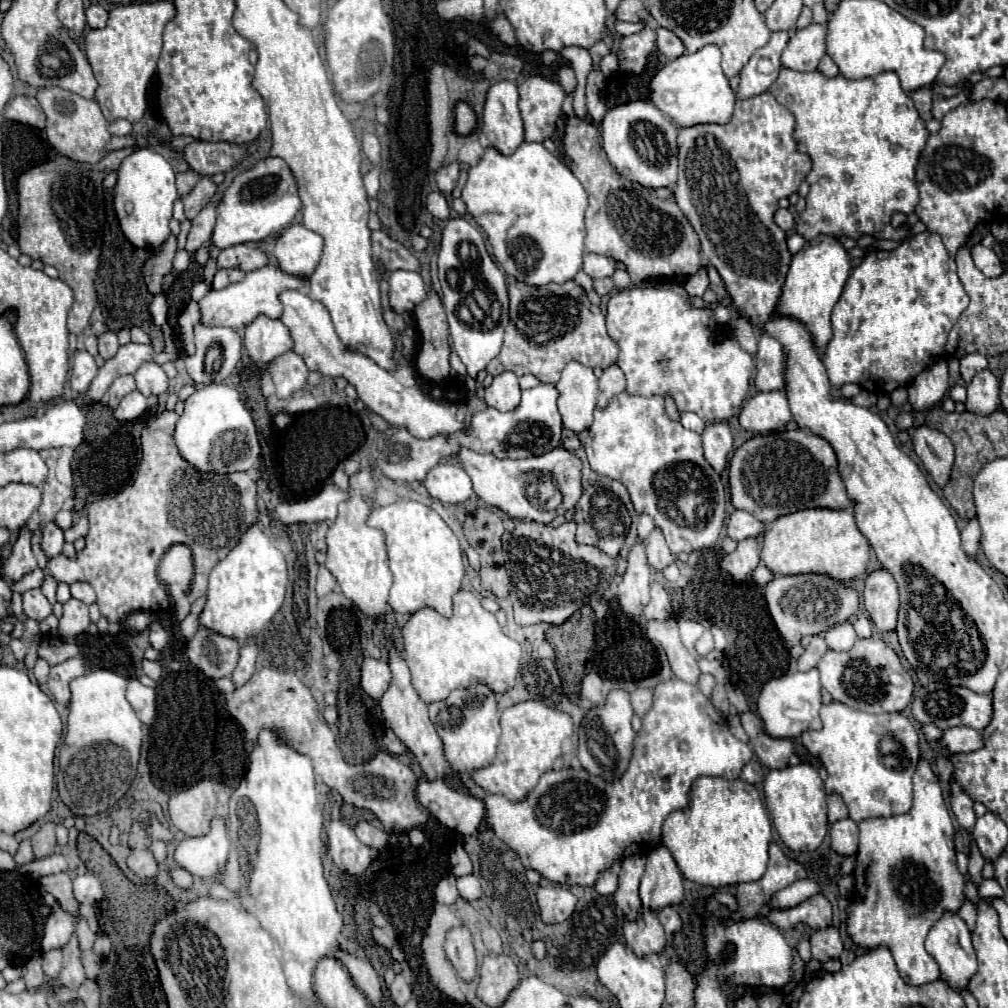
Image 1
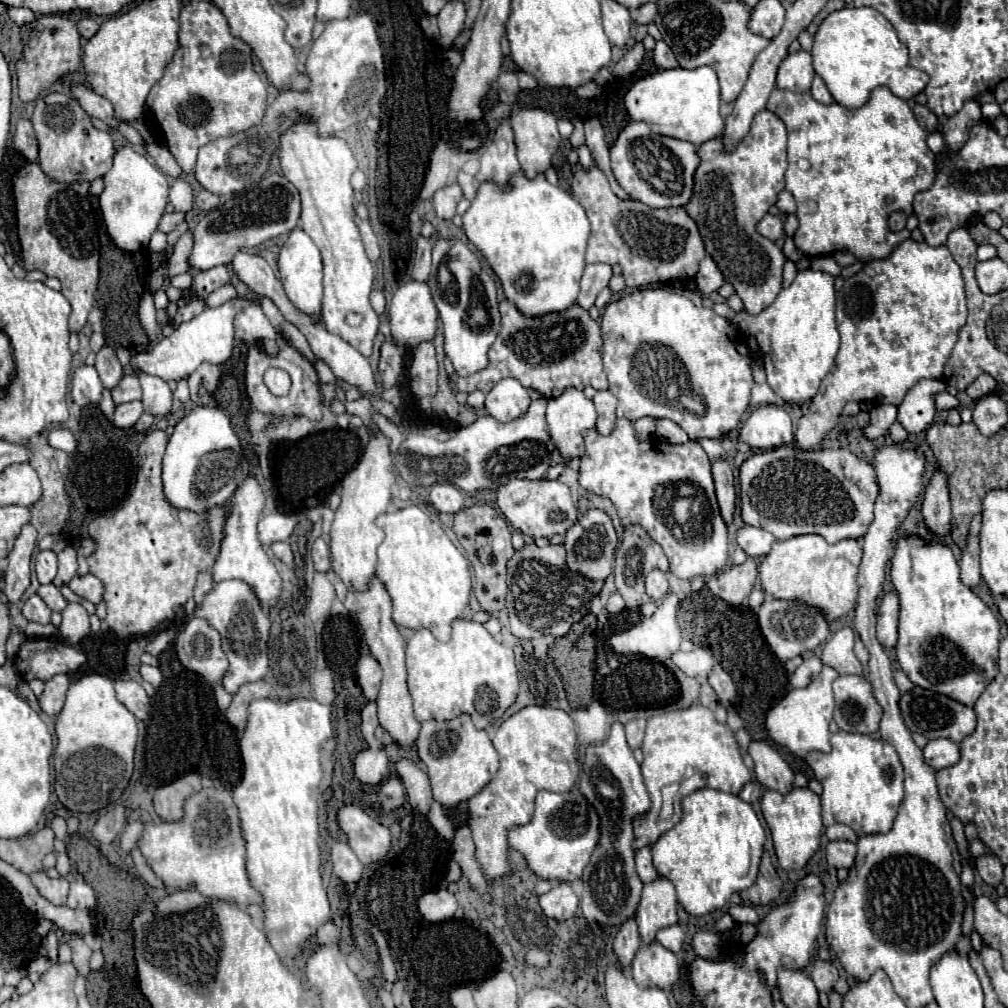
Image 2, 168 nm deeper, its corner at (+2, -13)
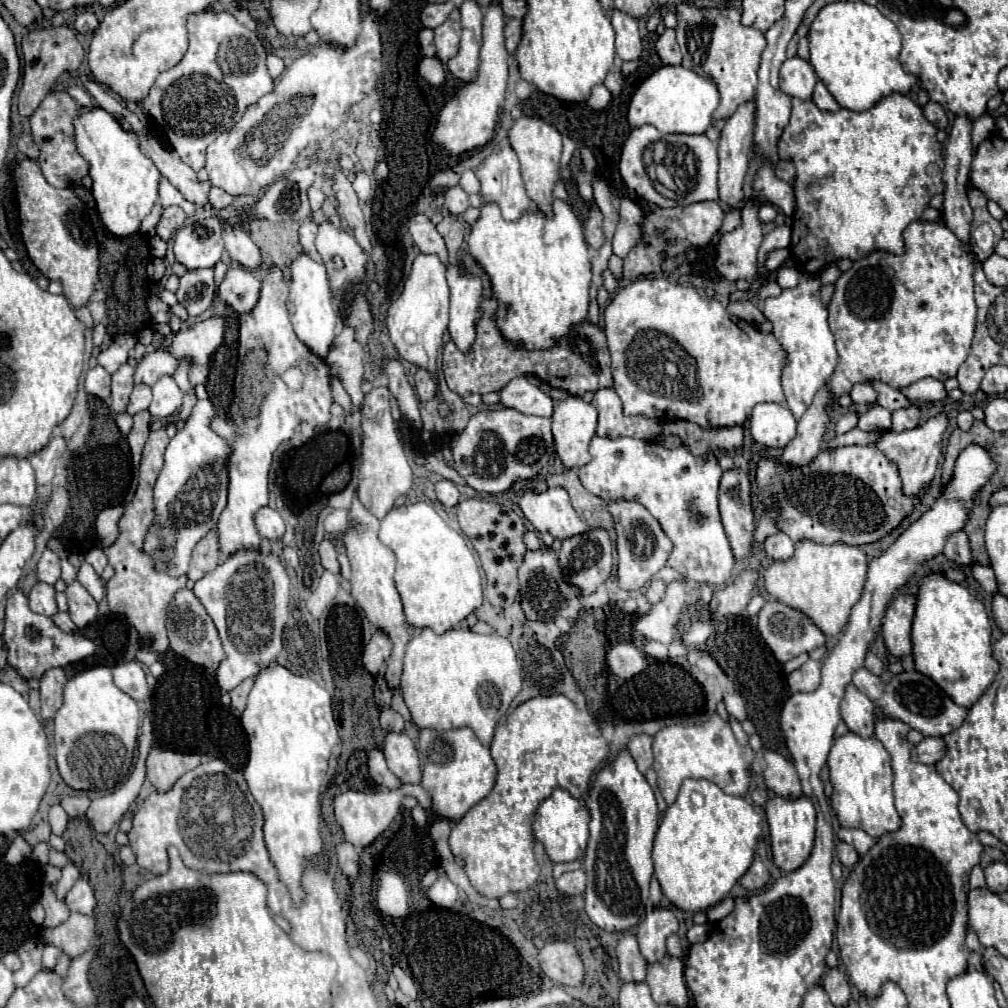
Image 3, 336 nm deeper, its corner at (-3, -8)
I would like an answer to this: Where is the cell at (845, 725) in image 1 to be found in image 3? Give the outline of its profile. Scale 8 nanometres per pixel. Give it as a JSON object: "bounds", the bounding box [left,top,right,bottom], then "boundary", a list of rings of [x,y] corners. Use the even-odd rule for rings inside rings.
{"bounds":[828,732,902,838],"boundary":[[[852,732],[840,736],[828,756],[830,782],[834,792],[830,804],[836,812],[840,826],[856,826],[874,838],[896,832],[902,826],[902,820],[894,806],[892,796],[892,766],[890,754],[876,738],[860,738]]]}

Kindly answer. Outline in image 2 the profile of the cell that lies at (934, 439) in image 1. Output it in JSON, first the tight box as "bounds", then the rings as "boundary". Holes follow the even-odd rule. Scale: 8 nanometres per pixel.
{"bounds":[923,467,951,535],"boundary":[[[939,467],[933,471],[929,485],[925,489],[923,519],[933,533],[937,535],[949,533],[951,505],[949,505],[949,491],[947,491],[947,473],[941,471]]]}

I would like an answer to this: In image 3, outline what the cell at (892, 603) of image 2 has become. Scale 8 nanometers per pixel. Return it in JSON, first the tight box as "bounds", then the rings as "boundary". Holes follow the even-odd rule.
{"bounds":[882,596,916,656],"boundary":[[[896,596],[886,610],[882,622],[882,638],[892,656],[910,656],[912,654],[912,620],[916,610],[914,596]]]}

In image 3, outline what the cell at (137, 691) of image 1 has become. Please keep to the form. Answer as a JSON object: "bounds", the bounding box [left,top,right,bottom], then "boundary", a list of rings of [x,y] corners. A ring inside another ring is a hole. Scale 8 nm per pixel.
{"bounds":[112,660,150,702],"boundary":[[[136,660],[120,662],[112,666],[112,676],[114,676],[114,684],[134,700],[146,702],[150,698],[150,690],[146,686],[146,674]]]}

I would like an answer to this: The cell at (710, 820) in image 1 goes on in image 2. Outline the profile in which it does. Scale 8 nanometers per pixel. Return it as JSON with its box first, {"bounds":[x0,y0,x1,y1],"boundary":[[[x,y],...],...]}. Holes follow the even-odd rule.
{"bounds":[653,789,765,915],"boundary":[[[699,789],[683,797],[683,819],[653,845],[653,865],[677,889],[677,901],[691,915],[721,909],[733,893],[751,887],[759,873],[765,829],[749,803],[733,793]]]}

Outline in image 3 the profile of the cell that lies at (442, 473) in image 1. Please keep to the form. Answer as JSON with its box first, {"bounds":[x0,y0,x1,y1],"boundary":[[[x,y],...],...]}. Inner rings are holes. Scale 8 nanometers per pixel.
{"bounds":[436,480,460,508],"boundary":[[[440,480],[440,482],[436,484],[436,496],[438,496],[438,500],[440,500],[444,506],[448,506],[448,508],[452,508],[452,506],[456,506],[456,504],[460,502],[458,486],[456,486],[454,482],[450,482],[450,480]]]}

